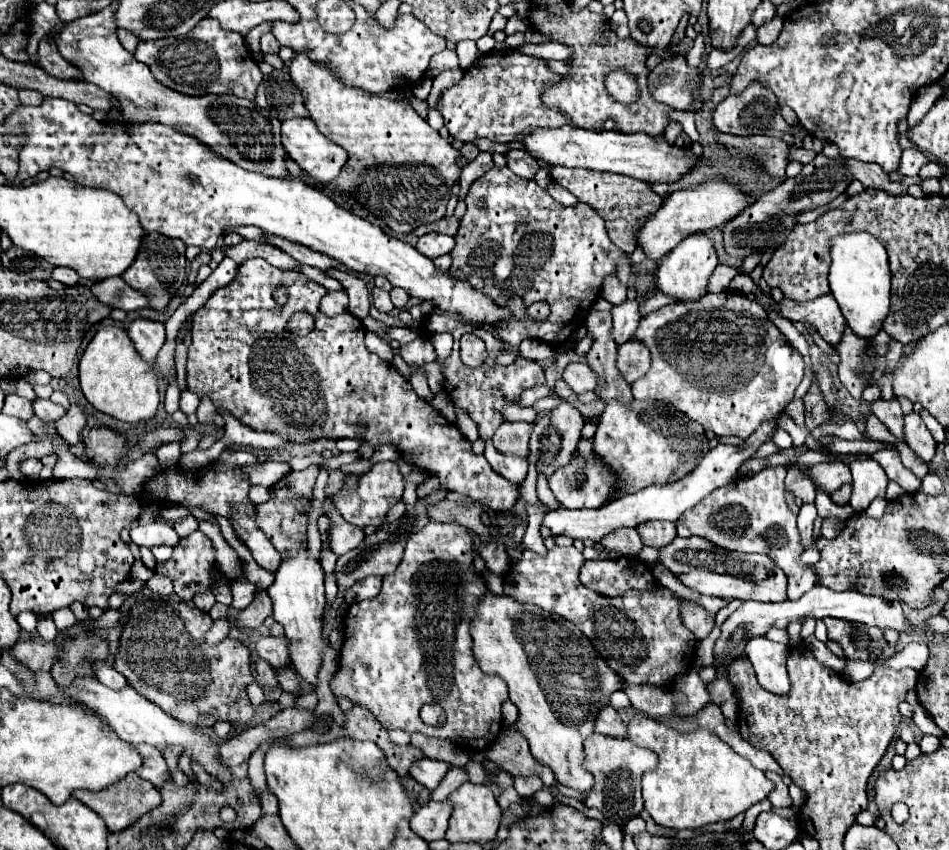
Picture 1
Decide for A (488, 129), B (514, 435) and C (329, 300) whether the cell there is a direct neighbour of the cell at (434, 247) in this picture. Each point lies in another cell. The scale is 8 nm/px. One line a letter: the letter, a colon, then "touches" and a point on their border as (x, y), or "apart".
A: apart
B: apart
C: apart

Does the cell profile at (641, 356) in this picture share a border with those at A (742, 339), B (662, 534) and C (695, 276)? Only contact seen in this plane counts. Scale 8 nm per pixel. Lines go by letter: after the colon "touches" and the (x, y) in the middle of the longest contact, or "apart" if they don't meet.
A: touches (650, 358)
B: apart
C: apart

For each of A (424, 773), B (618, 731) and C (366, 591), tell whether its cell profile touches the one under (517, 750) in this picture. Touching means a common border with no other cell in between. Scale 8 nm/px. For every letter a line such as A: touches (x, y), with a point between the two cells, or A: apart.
A: apart
B: apart
C: apart

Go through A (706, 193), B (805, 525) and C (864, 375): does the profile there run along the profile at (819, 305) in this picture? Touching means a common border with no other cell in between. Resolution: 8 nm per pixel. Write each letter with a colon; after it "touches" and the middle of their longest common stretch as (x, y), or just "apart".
A: apart
B: apart
C: touches (841, 335)

